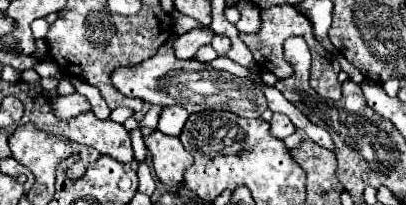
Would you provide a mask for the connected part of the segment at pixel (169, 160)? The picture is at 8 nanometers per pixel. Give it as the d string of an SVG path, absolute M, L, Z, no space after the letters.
M155 130L145 136L145 146L153 158L157 180L161 180L167 188L179 186L183 182L185 168L191 166L191 154L183 148L181 140Z

